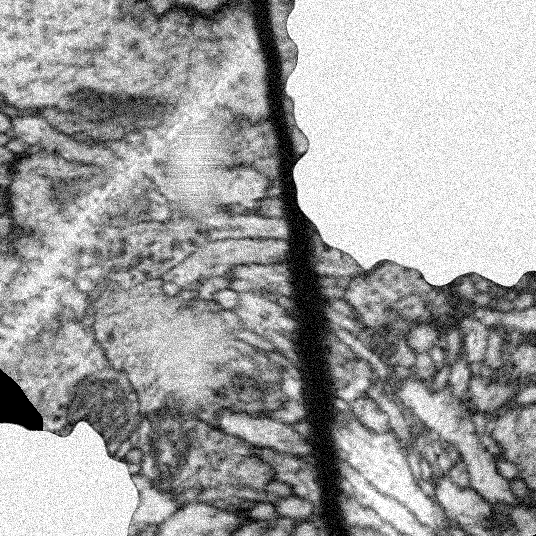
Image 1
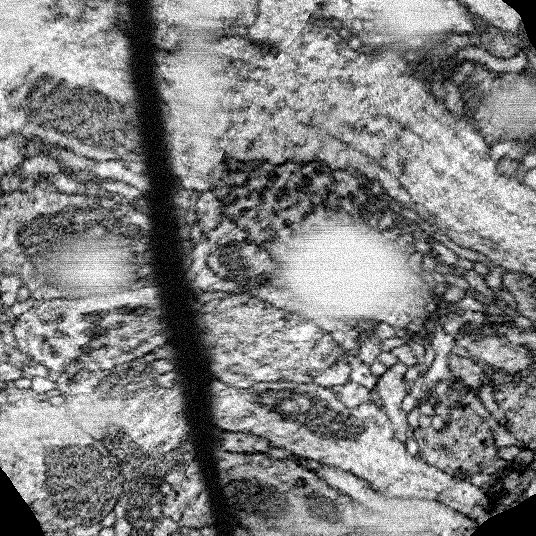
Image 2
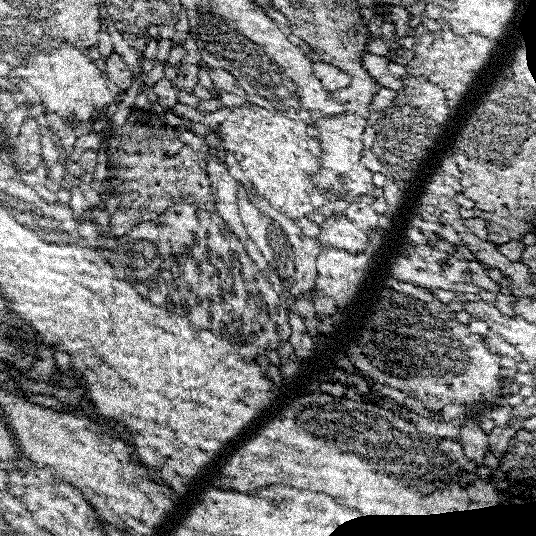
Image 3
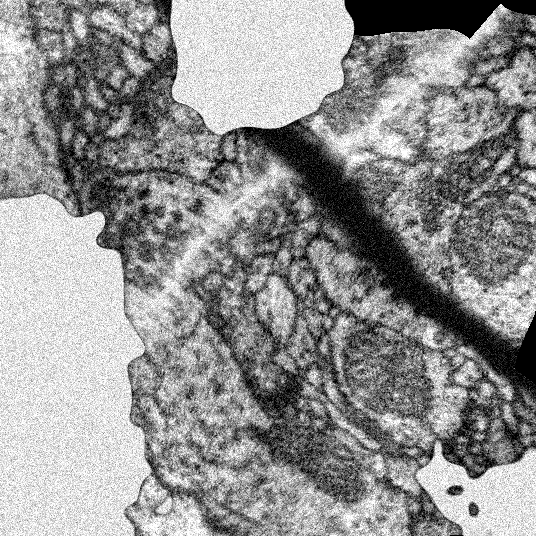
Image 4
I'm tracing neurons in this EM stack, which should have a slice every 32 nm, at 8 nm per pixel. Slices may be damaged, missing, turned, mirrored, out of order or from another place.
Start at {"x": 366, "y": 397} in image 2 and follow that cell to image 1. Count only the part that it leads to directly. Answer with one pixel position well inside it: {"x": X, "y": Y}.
{"x": 368, "y": 413}

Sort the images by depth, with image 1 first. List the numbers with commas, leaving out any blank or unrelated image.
1, 4, 2, 3

